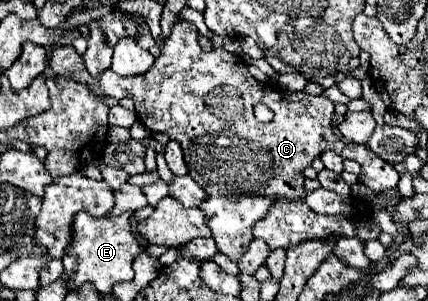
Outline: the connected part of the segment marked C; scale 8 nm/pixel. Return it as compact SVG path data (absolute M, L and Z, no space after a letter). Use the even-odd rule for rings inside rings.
M181 20L175 22L169 38L165 40L165 46L155 60L155 64L145 72L129 78L121 78L111 68L101 72L99 78L93 78L89 70L85 70L85 64L81 62L81 54L71 44L59 46L53 50L49 58L49 66L57 76L67 76L75 82L81 82L87 88L99 88L107 96L121 100L121 96L129 96L135 102L137 118L143 126L147 126L151 132L165 132L171 140L179 140L185 162L189 168L189 176L205 188L207 196L241 196L241 194L265 194L271 198L287 198L287 200L299 200L306 195L304 187L305 177L303 170L319 158L325 150L337 152L341 158L355 160L361 164L361 182L371 188L373 192L385 192L389 188L397 188L399 172L387 164L385 160L377 158L373 150L369 150L365 144L345 144L331 132L331 118L333 118L333 102L325 96L311 96L307 92L289 92L273 82L259 82L255 80L241 56L231 54L223 48L213 48L205 52L199 44L199 30L193 22ZM261 102L269 106L275 112L275 118L267 124L261 124L253 116L253 106Z

